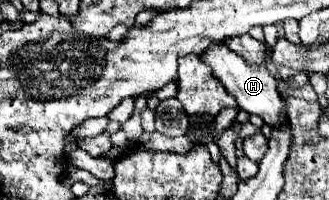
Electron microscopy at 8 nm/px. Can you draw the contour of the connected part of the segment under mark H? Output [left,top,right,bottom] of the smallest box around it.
[200,43,280,125]

